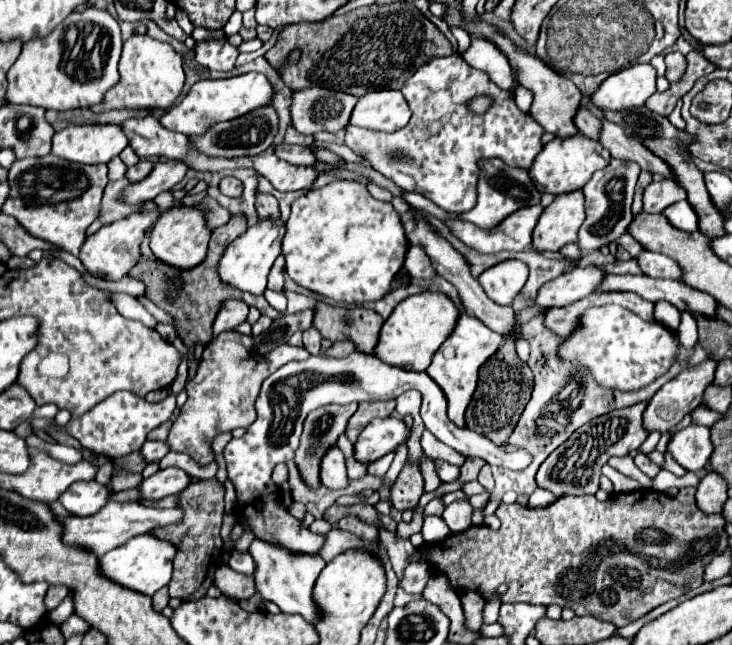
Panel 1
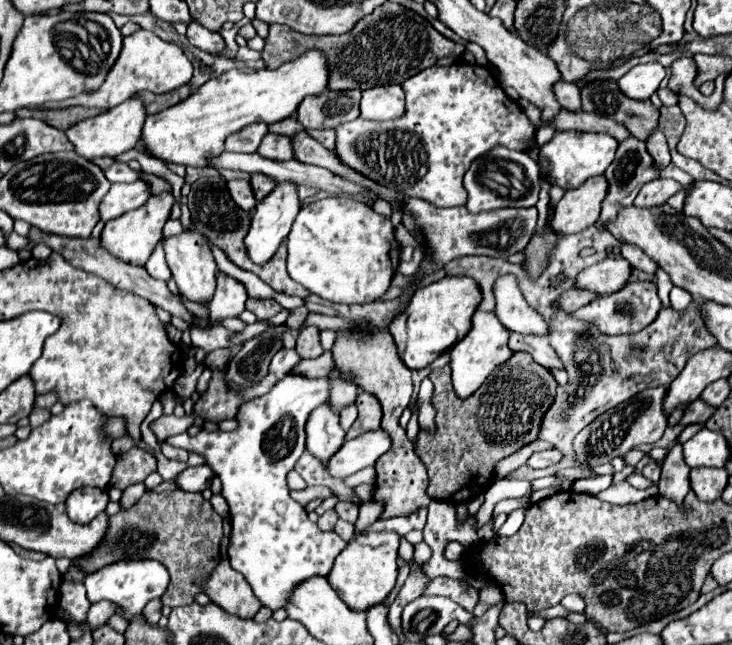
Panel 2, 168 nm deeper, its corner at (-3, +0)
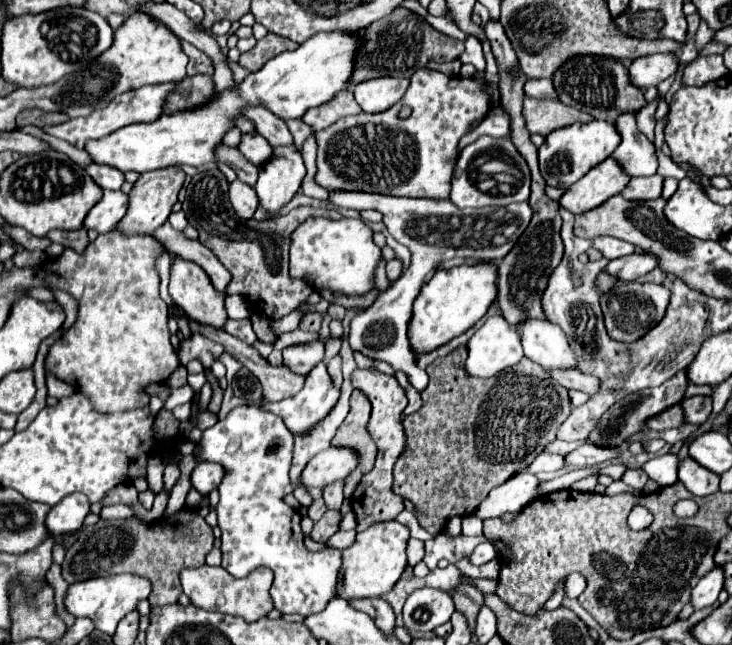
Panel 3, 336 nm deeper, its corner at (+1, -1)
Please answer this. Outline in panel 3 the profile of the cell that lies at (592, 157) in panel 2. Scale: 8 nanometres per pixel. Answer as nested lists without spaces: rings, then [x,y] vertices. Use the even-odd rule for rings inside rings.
[[[592,120],[588,124],[572,124],[566,128],[558,128],[556,132],[548,134],[544,144],[538,148],[540,156],[540,172],[548,186],[556,188],[570,188],[574,182],[578,182],[586,172],[590,172],[594,166],[604,162],[612,150],[620,144],[620,136],[616,134],[614,126],[608,126],[608,122]]]

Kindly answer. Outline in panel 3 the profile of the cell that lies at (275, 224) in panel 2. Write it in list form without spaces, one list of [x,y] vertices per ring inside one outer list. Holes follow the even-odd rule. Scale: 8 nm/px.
[[[294,146],[274,148],[272,158],[260,168],[260,178],[254,186],[260,206],[268,216],[278,214],[296,196],[304,176],[302,154]]]

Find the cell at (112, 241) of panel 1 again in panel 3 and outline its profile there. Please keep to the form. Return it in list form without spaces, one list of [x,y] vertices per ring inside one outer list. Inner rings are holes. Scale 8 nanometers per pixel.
[[[172,166],[168,170],[152,170],[148,174],[142,174],[140,180],[134,184],[130,192],[130,206],[122,222],[116,226],[116,230],[124,236],[140,236],[140,234],[152,234],[156,228],[160,228],[168,214],[172,212],[172,206],[178,202],[178,192],[182,188],[186,174],[180,166]]]

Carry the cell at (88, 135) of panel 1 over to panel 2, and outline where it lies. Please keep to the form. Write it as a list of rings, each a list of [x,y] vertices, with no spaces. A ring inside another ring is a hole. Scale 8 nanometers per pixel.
[[[132,95],[132,97],[128,97],[128,101],[120,103],[118,107],[114,107],[114,109],[110,109],[106,113],[100,113],[100,115],[92,117],[92,119],[84,119],[84,121],[72,125],[66,131],[66,137],[76,147],[76,153],[86,157],[86,159],[114,157],[114,155],[120,155],[120,153],[130,151],[130,149],[136,147],[142,125],[144,125],[144,119],[146,119],[144,103],[140,101],[138,95]]]

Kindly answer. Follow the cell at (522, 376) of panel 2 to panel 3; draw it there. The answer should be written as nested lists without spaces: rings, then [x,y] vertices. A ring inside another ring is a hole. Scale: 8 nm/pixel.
[[[460,346],[460,348],[456,348],[454,352],[450,352],[448,356],[436,358],[436,360],[426,368],[426,372],[428,372],[428,376],[430,376],[430,384],[428,384],[426,390],[422,392],[424,404],[422,404],[422,408],[420,408],[418,412],[406,416],[404,422],[402,422],[402,424],[406,426],[406,446],[404,446],[404,452],[400,454],[400,458],[398,458],[396,466],[394,466],[394,492],[400,494],[400,496],[404,496],[404,498],[408,498],[410,502],[414,502],[414,506],[416,506],[416,516],[418,516],[422,528],[426,528],[432,536],[436,536],[452,516],[468,516],[468,514],[472,514],[472,512],[476,510],[476,506],[488,496],[488,492],[490,492],[492,488],[504,484],[504,482],[506,482],[510,476],[514,476],[520,468],[528,466],[528,464],[544,450],[544,446],[556,438],[558,426],[560,426],[560,424],[564,422],[564,418],[570,414],[570,400],[568,400],[566,388],[560,386],[560,384],[556,384],[556,382],[552,382],[550,374],[548,374],[542,366],[538,366],[536,362],[528,360],[526,356],[524,356],[516,366],[512,366],[512,368],[508,368],[508,370],[500,372],[498,376],[492,376],[492,378],[472,378],[472,376],[468,376],[466,370],[464,370],[464,358],[466,358],[466,348]]]

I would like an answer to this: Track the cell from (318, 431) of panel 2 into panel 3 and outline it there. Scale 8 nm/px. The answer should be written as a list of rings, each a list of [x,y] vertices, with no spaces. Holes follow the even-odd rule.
[[[320,362],[308,376],[304,388],[282,402],[264,402],[266,410],[280,414],[296,436],[308,434],[318,422],[322,422],[338,402],[340,392],[334,388],[326,366]]]

